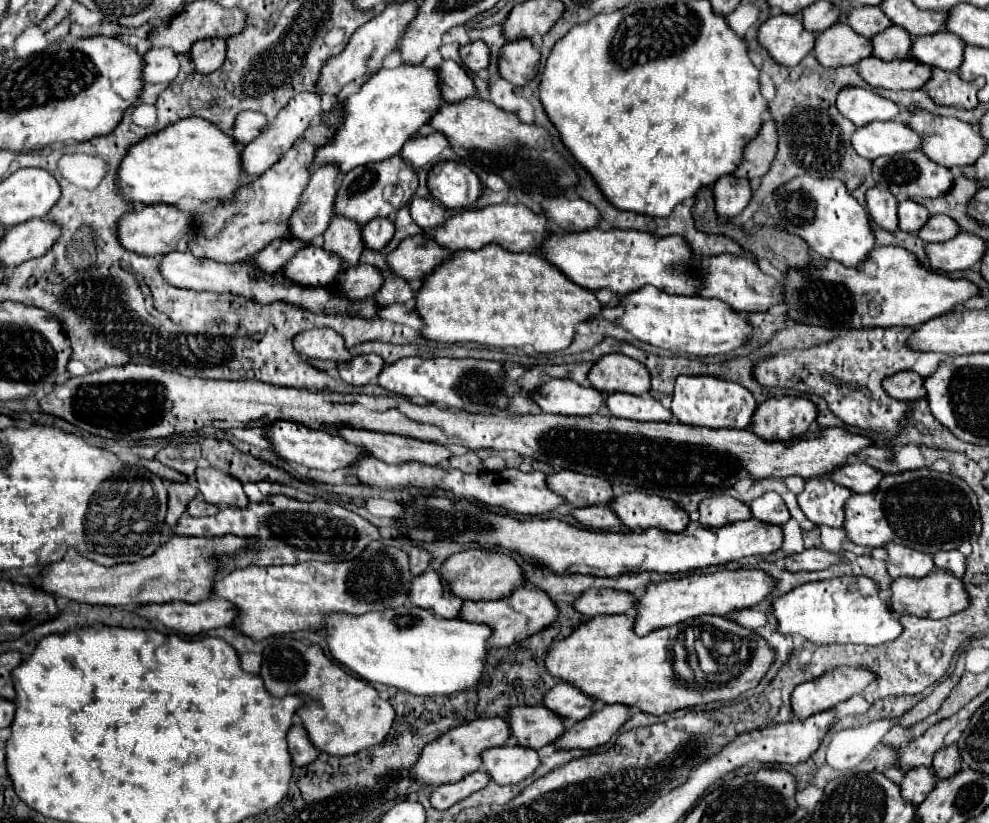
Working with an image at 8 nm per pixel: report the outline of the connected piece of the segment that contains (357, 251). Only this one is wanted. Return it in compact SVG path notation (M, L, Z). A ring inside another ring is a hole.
M333 216L323 236L325 236L323 248L327 252L337 254L345 266L355 266L359 262L363 242L361 242L361 228L357 224L341 216Z

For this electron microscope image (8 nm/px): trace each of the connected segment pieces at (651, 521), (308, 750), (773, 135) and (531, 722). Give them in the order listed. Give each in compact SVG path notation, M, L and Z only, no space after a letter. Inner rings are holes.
M643 492L617 496L613 498L613 504L609 504L609 508L629 530L659 528L665 532L681 532L689 522L687 512L673 500Z
M295 720L295 724L291 726L291 730L287 734L287 742L289 742L289 752L293 756L293 764L295 766L311 764L321 754L321 752L317 752L317 748L309 740L309 736L307 736L301 720Z
M767 120L763 122L759 134L745 146L743 152L743 162L739 168L733 172L737 178L763 178L771 166L771 160L777 152L777 132L775 132L775 122Z
M515 706L509 710L507 720L517 744L533 750L553 744L565 732L565 718L545 706Z

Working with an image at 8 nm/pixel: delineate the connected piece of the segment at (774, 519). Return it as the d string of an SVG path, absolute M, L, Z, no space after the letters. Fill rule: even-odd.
M769 492L769 494L753 500L749 508L753 512L753 518L775 524L775 526L783 526L791 518L789 510L785 508L785 502L775 492Z

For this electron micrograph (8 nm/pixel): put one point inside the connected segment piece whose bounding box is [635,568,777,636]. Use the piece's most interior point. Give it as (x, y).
(664, 604)

